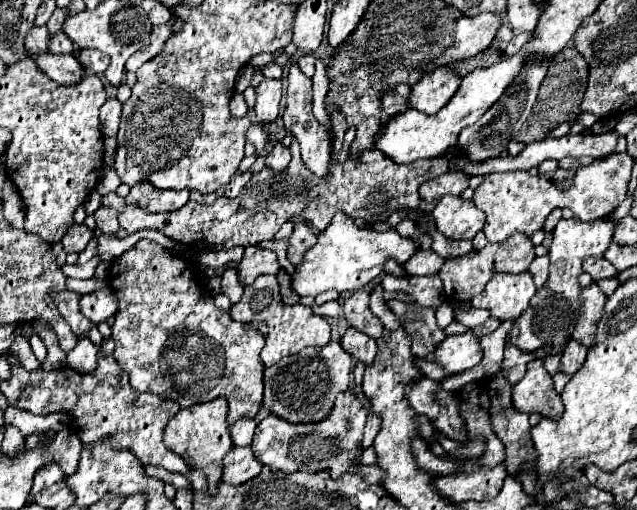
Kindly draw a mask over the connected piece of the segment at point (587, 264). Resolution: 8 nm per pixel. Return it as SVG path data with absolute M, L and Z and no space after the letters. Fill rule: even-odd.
M586 258L582 262L582 270L588 272L596 282L602 278L610 278L610 276L618 274L616 268L606 258Z

